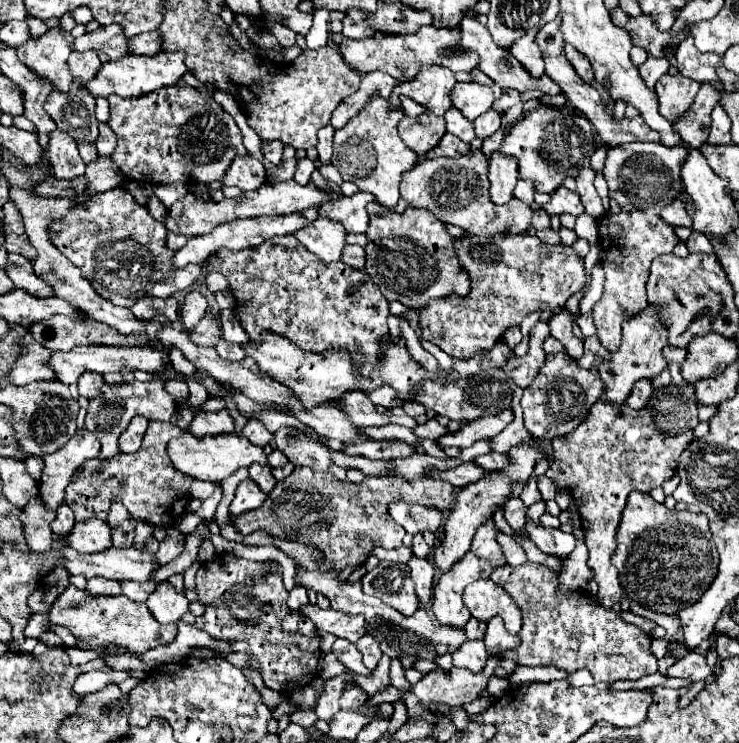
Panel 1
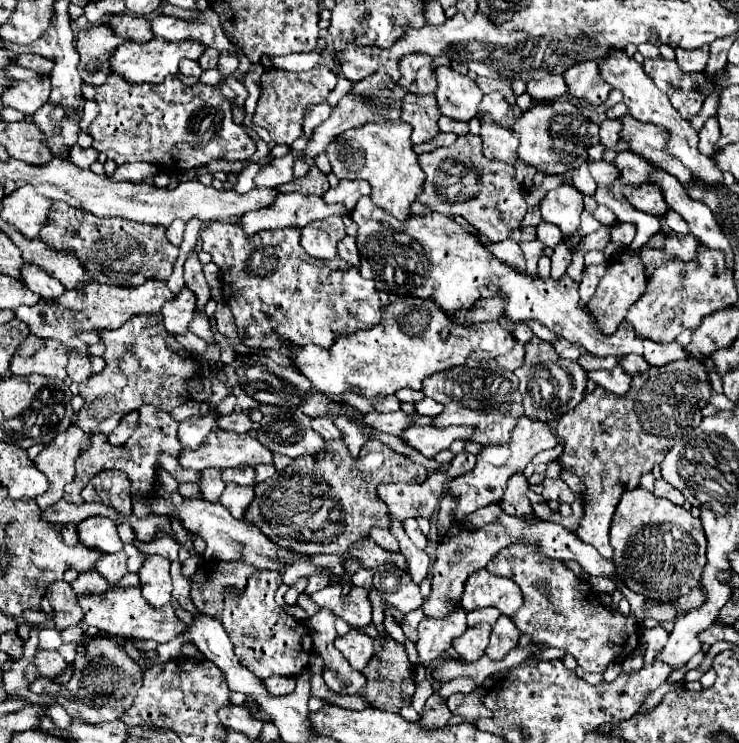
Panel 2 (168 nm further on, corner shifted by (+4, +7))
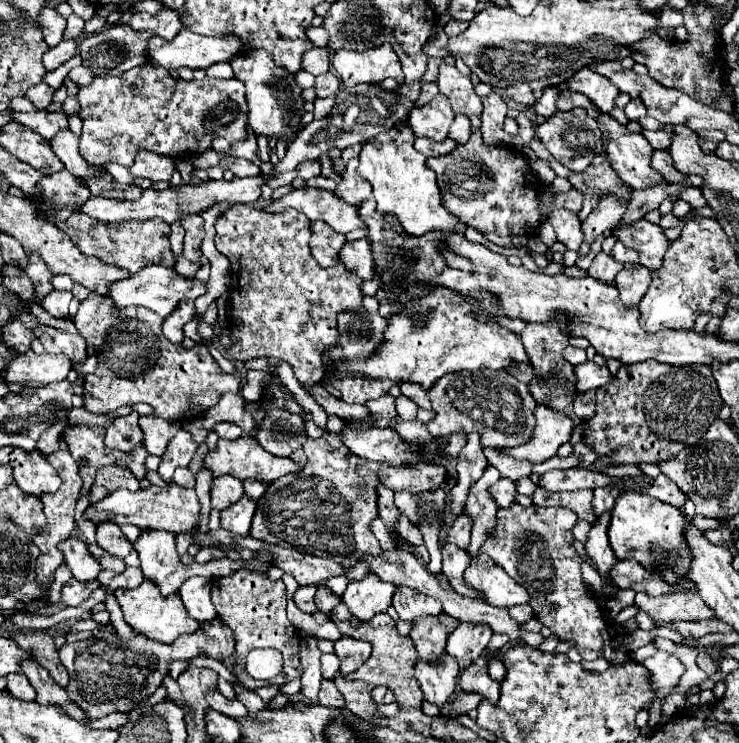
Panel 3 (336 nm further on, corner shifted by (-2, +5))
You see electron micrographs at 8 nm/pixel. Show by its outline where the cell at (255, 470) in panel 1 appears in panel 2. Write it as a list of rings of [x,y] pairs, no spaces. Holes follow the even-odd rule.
[[[240,467],[240,469],[226,469],[222,473],[222,479],[228,483],[238,483],[238,485],[256,485],[256,471],[252,467]]]

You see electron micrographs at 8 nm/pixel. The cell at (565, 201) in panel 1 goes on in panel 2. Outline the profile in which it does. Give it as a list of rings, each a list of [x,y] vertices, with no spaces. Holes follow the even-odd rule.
[[[562,183],[548,191],[540,201],[542,219],[560,227],[564,235],[570,235],[580,225],[580,215],[584,211],[584,193],[572,183]]]

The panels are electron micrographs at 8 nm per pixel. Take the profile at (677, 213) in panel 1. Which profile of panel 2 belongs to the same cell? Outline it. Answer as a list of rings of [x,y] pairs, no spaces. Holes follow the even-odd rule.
[[[642,185],[640,189],[630,189],[630,187],[624,187],[624,195],[628,197],[628,201],[638,209],[638,211],[644,211],[644,213],[650,213],[650,215],[666,215],[668,211],[668,205],[664,205],[664,197],[660,197],[660,189],[656,189],[654,185]]]

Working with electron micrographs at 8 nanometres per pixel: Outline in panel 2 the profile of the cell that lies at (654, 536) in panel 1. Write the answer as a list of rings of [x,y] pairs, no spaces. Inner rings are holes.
[[[642,487],[622,495],[612,517],[610,545],[622,581],[634,593],[656,595],[660,601],[676,601],[676,597],[692,593],[706,565],[706,537],[700,521],[682,505],[658,499]]]

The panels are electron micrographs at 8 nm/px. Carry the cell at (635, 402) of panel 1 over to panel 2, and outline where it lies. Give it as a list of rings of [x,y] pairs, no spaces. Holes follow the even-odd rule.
[[[616,365],[616,367],[610,369],[610,371],[590,371],[588,377],[590,377],[592,381],[596,381],[600,387],[604,387],[604,389],[616,393],[616,395],[628,393],[630,383],[632,383],[632,377],[630,377],[620,365]]]

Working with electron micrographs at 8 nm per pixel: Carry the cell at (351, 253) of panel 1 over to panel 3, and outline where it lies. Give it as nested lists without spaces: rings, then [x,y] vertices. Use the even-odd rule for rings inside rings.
[[[366,237],[346,243],[340,251],[340,261],[346,265],[348,271],[356,273],[360,279],[374,277],[374,259],[370,255],[370,241]]]

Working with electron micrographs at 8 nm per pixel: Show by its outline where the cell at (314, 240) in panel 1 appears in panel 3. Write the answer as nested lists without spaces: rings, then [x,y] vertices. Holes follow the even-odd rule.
[[[312,221],[310,223],[310,251],[314,255],[314,259],[318,261],[320,267],[334,267],[338,261],[338,251],[342,249],[342,245],[346,243],[344,235],[334,231],[328,223],[324,221]]]

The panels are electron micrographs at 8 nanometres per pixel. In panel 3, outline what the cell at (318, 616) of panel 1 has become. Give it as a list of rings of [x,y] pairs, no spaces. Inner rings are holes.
[[[370,573],[360,581],[350,581],[346,593],[342,595],[342,601],[354,617],[368,621],[376,613],[382,613],[392,605],[392,595],[396,593],[396,589],[396,585],[386,583],[378,579],[378,575]]]

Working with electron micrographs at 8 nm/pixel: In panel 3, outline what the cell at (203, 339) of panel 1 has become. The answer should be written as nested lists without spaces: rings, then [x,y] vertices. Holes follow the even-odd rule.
[[[186,215],[186,219],[180,219],[186,237],[184,237],[184,255],[192,261],[200,261],[202,251],[200,251],[200,243],[204,237],[204,221],[200,215]]]

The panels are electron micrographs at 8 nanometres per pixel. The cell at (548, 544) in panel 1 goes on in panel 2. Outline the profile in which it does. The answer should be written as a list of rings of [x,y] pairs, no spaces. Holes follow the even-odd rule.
[[[522,473],[514,475],[510,481],[508,481],[508,489],[500,501],[502,509],[512,515],[512,517],[526,517],[526,515],[534,515],[534,509],[528,501],[528,481]]]

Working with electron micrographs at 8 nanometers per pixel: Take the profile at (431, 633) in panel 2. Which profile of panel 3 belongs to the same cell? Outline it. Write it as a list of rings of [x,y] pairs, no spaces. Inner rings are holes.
[[[446,655],[440,665],[428,665],[422,659],[416,663],[416,679],[428,703],[438,705],[440,709],[446,707],[456,691],[460,667],[454,657]]]

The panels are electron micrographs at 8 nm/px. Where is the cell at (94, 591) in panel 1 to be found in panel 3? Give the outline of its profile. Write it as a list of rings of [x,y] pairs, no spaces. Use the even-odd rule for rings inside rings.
[[[70,579],[64,587],[62,587],[62,597],[60,597],[60,605],[62,607],[78,607],[80,603],[84,603],[90,593],[100,587],[98,581],[94,583],[78,583],[76,579]]]

